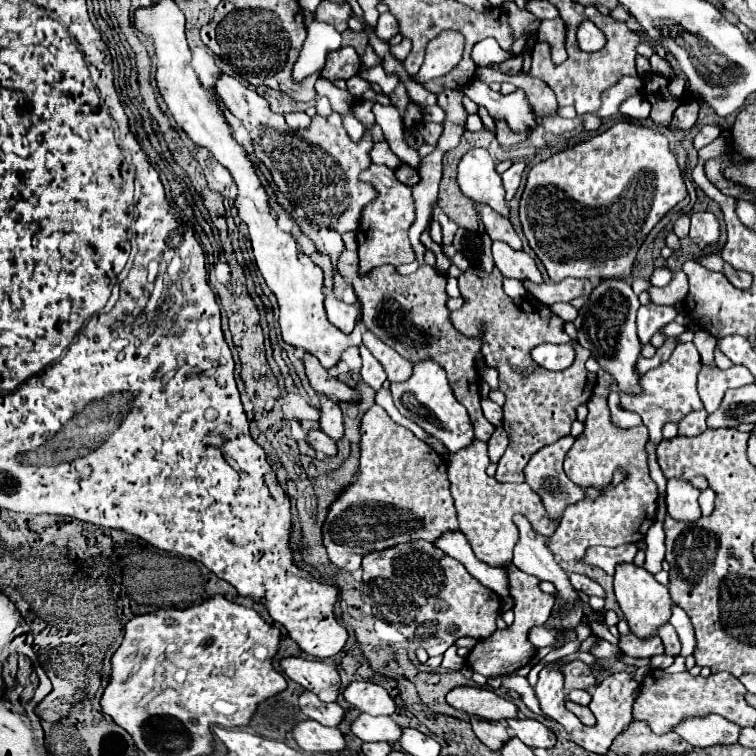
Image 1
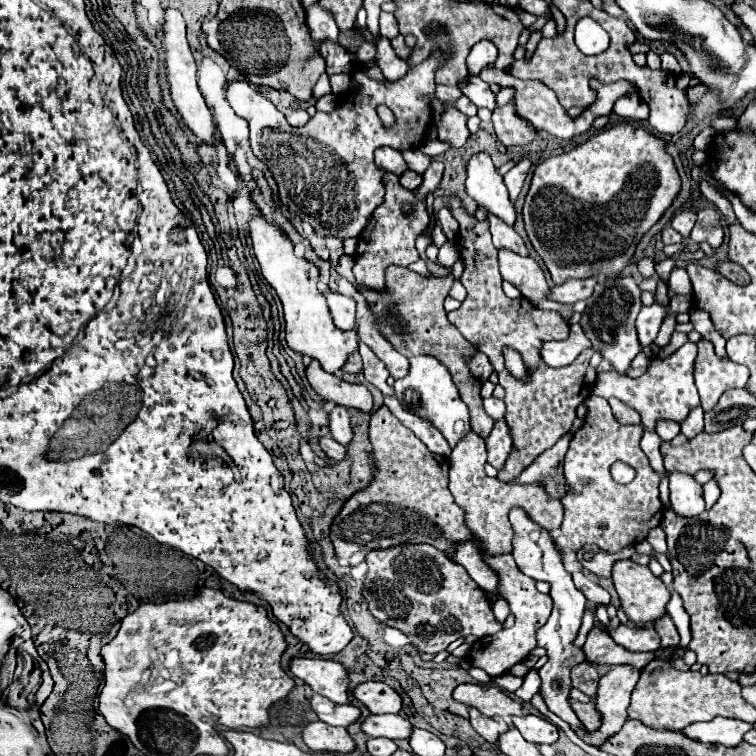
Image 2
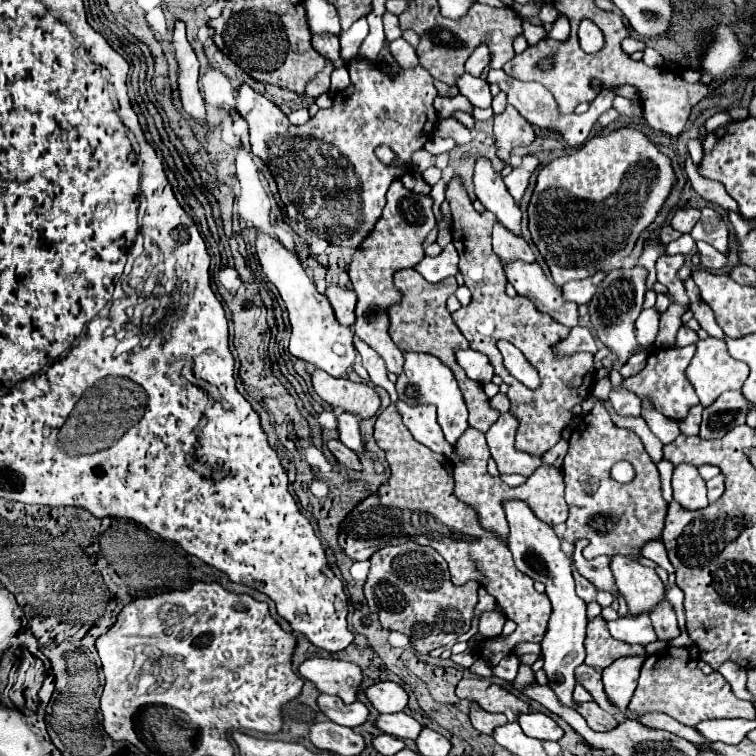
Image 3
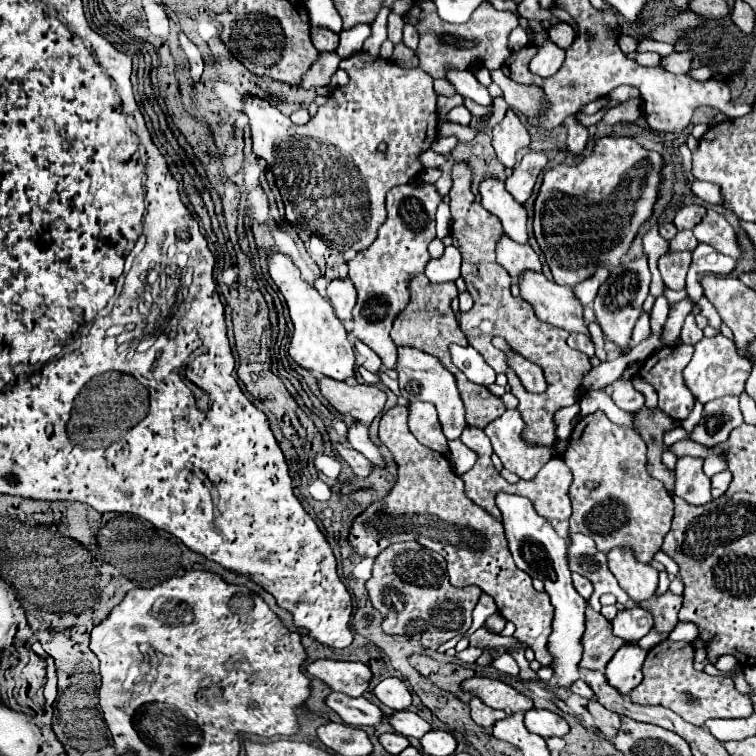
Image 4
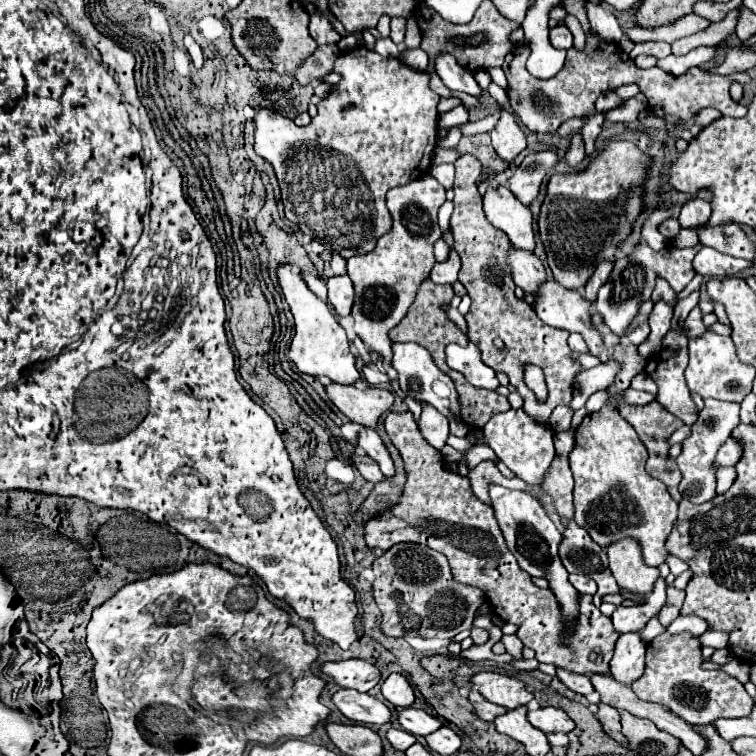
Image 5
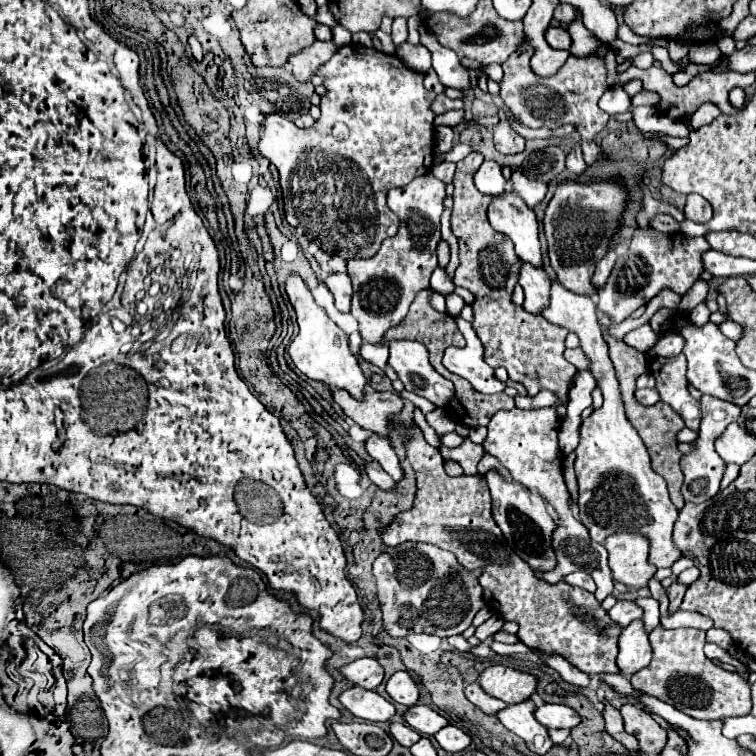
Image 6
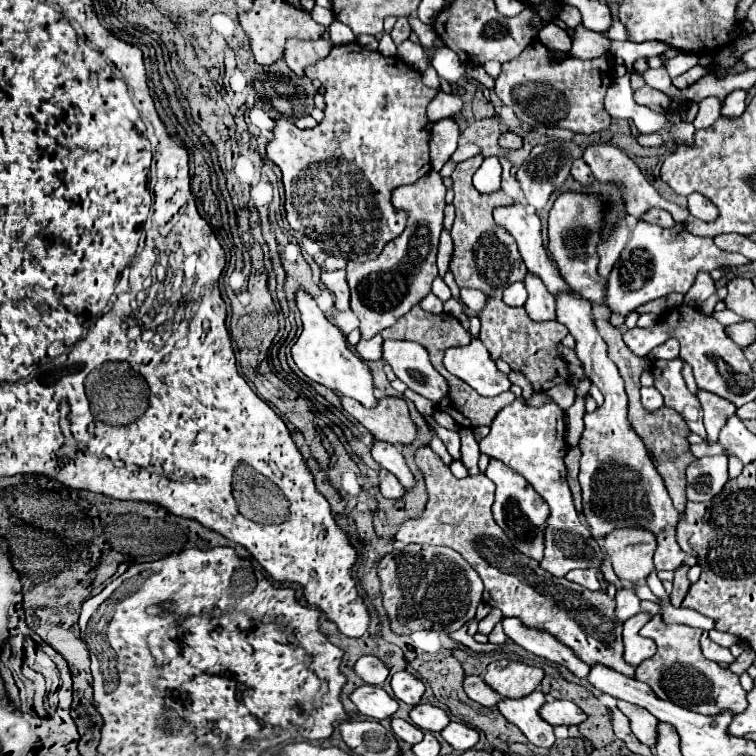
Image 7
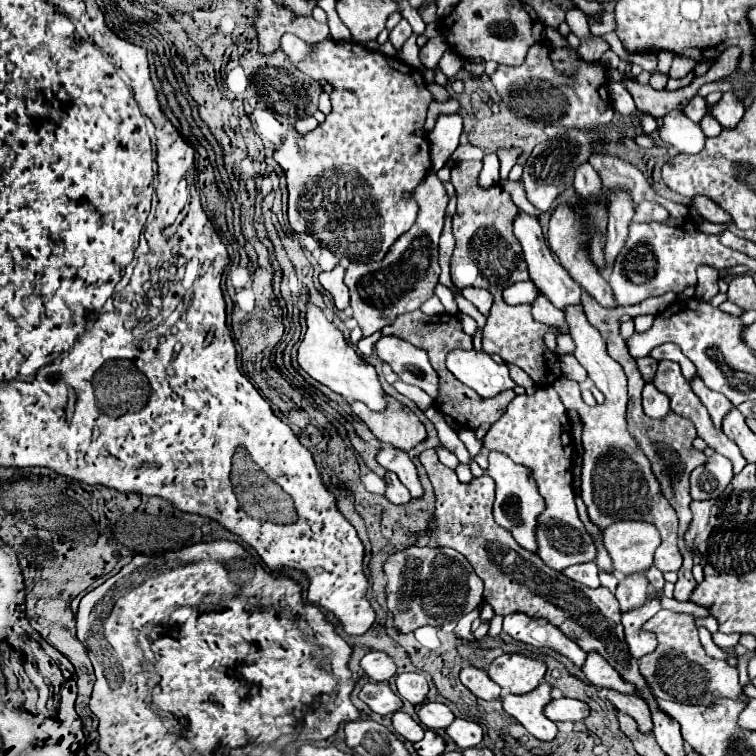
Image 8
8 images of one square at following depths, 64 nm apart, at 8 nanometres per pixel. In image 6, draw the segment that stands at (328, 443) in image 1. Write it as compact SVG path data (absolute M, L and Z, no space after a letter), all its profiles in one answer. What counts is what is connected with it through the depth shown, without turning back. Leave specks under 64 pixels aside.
M374 460L372 462L366 462L366 468L364 472L370 476L370 480L380 488L380 490L394 490L396 488L396 482L390 474L386 474Z

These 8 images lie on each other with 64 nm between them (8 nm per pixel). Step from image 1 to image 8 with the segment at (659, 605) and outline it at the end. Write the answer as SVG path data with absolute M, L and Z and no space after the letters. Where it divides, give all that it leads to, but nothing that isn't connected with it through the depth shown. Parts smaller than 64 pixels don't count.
M620 520L604 528L604 546L608 554L612 556L614 570L618 574L632 574L636 570L646 572L652 564L652 556L656 546L660 544L660 534L656 532L656 526L642 520Z

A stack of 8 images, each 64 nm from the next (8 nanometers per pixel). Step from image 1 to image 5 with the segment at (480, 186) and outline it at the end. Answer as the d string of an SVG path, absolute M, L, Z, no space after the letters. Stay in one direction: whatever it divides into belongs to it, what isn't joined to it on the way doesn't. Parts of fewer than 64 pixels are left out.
M506 186L486 192L484 212L488 222L502 230L514 248L534 252L536 240L532 228L532 212Z

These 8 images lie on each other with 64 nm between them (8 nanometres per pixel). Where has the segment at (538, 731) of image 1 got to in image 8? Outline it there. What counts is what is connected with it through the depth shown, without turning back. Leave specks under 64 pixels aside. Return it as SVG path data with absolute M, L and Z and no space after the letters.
M556 698L546 706L546 716L554 722L564 722L564 720L584 720L590 714L590 708L586 702L576 700L576 698Z

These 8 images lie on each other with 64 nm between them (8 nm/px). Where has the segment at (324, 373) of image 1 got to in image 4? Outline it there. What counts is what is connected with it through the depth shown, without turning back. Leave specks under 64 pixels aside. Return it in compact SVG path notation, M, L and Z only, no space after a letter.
M320 380L320 392L328 402L344 416L352 416L356 422L372 424L372 420L384 410L386 392L370 384L350 386L340 380Z

